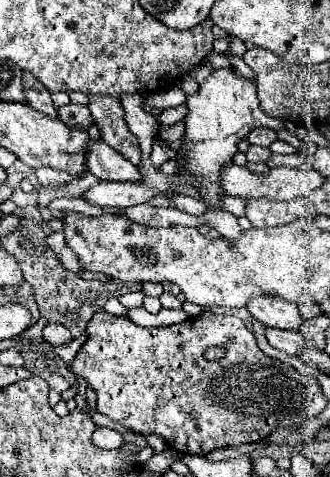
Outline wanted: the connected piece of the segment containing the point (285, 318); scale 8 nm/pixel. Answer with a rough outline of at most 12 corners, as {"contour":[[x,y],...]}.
{"contour":[[255,295],[247,309],[265,327],[299,329],[297,305]]}

